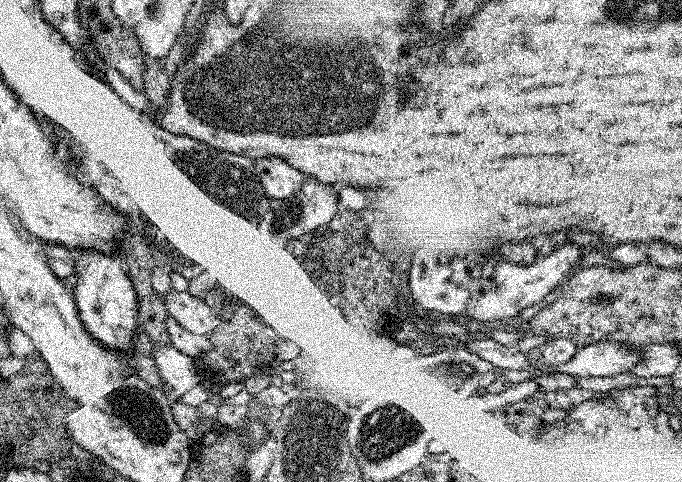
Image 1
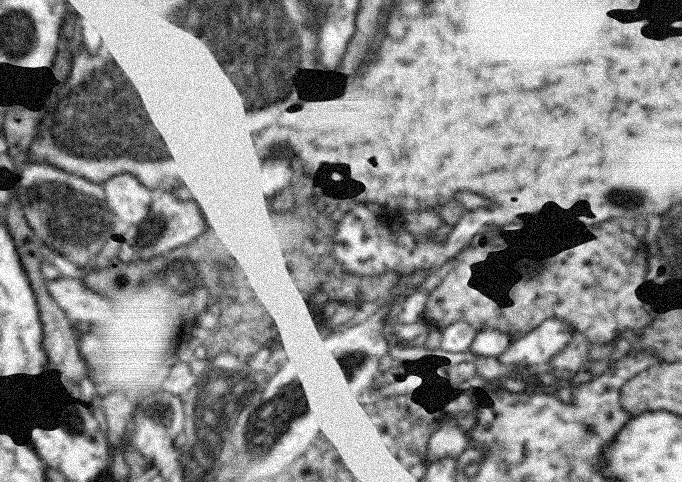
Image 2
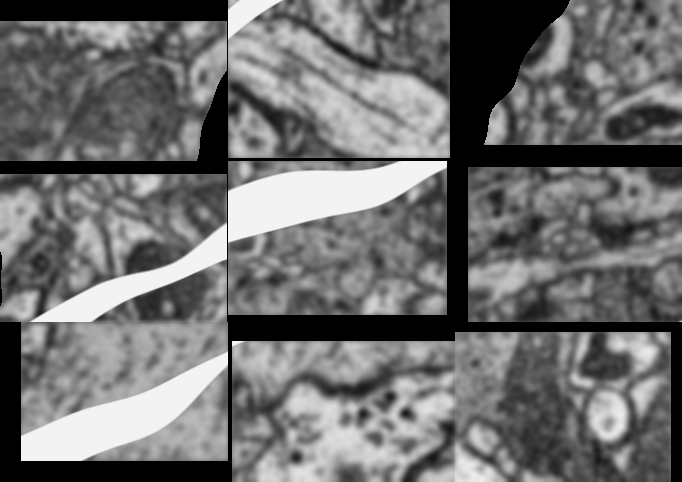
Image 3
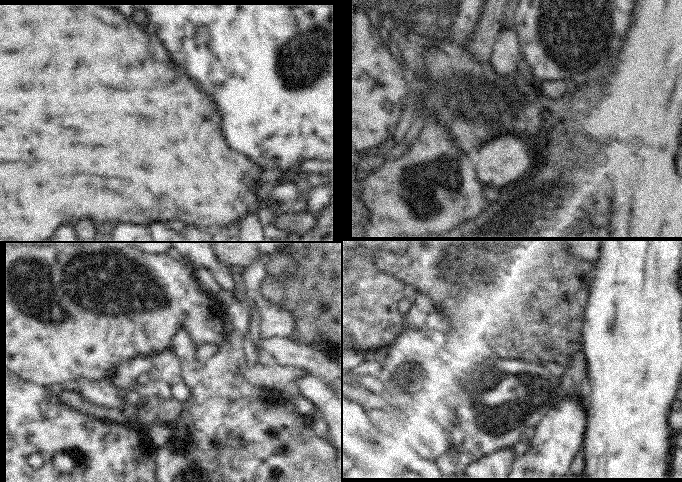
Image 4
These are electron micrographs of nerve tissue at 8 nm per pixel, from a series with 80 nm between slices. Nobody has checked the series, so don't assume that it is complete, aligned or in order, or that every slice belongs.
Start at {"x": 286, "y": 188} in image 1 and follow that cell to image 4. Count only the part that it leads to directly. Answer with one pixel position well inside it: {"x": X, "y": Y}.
{"x": 501, "y": 163}

